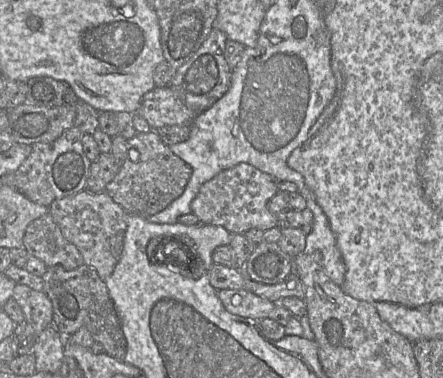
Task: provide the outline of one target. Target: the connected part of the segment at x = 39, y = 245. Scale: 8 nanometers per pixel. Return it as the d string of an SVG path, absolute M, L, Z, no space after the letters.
M49 212L35 219L27 226L23 236L23 246L30 256L38 258L47 267L60 265L66 270L74 270L84 264L79 250L64 238Z

